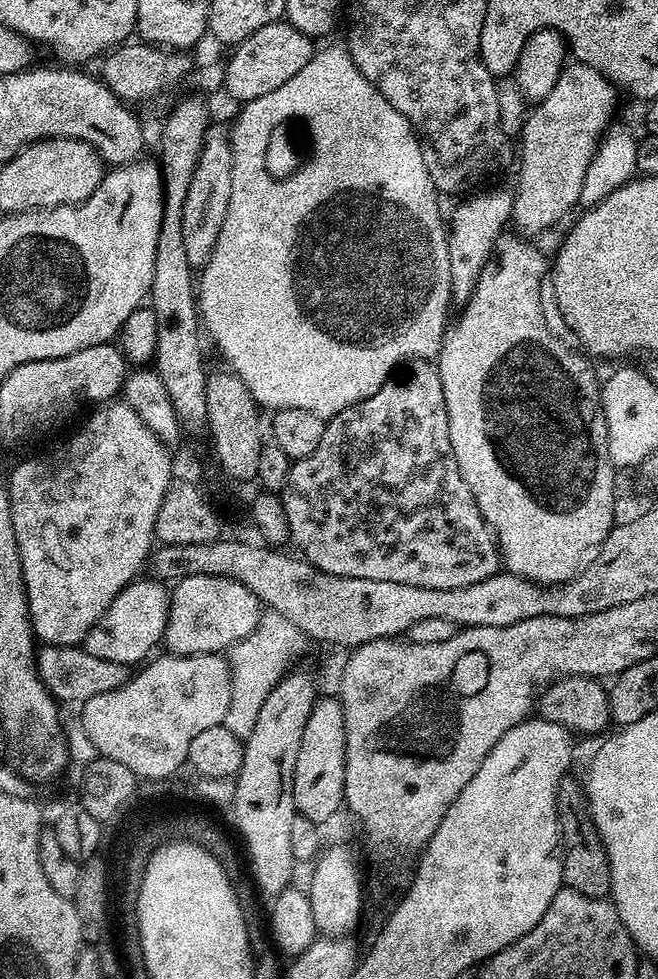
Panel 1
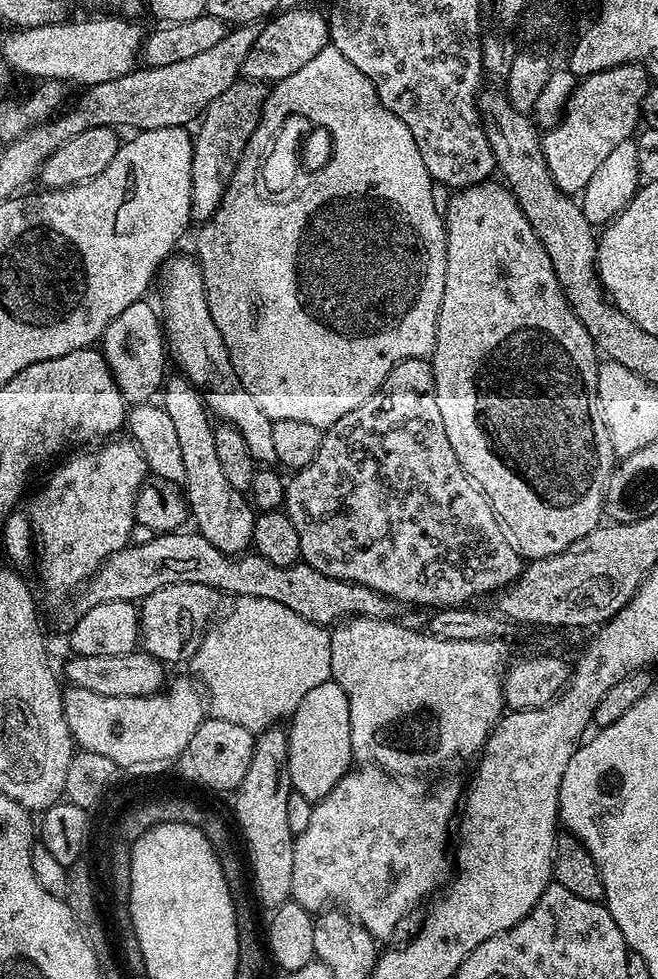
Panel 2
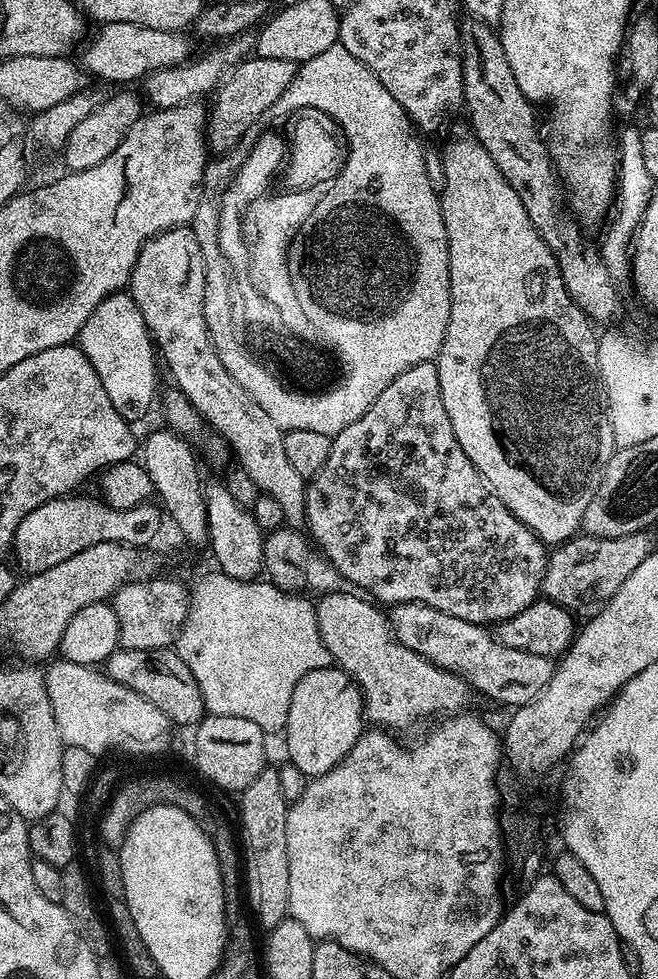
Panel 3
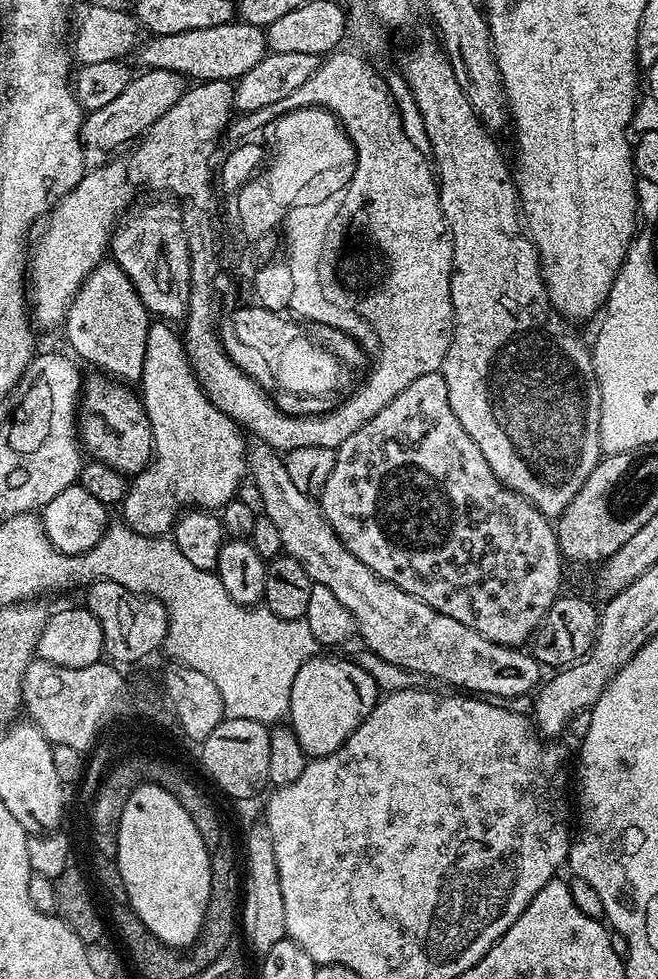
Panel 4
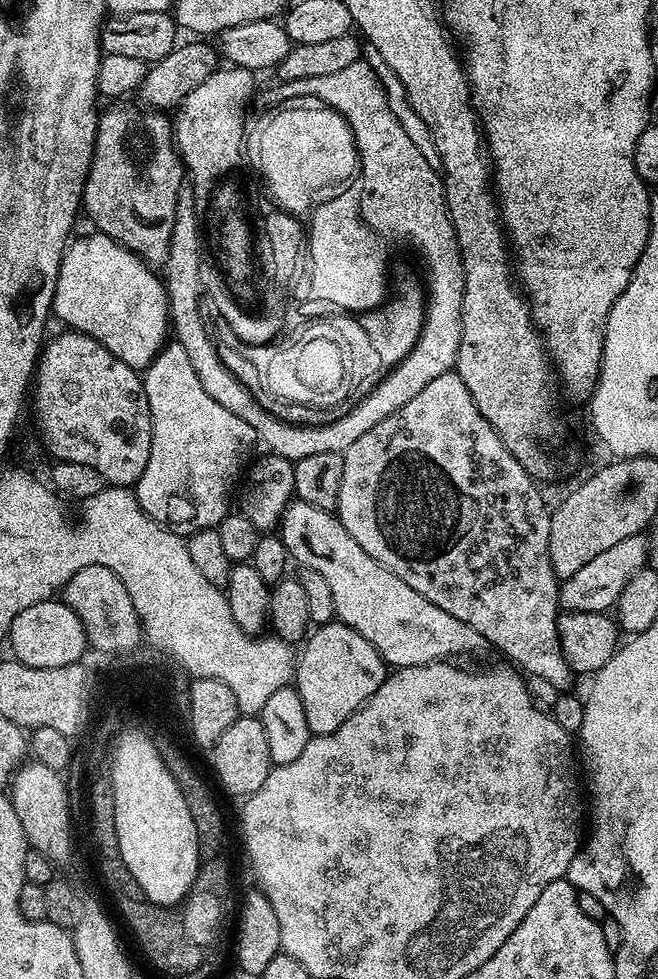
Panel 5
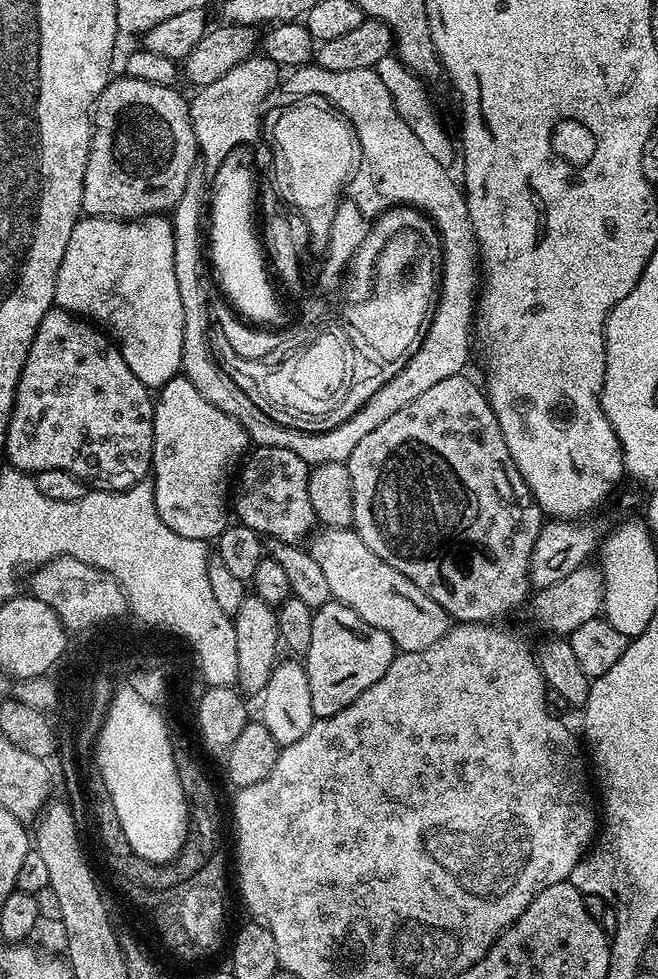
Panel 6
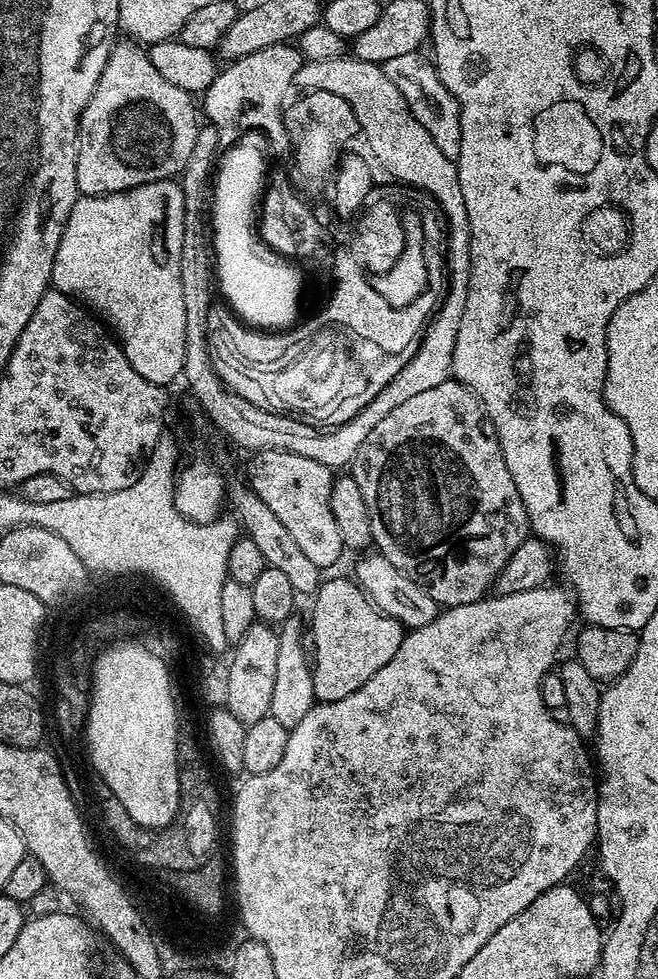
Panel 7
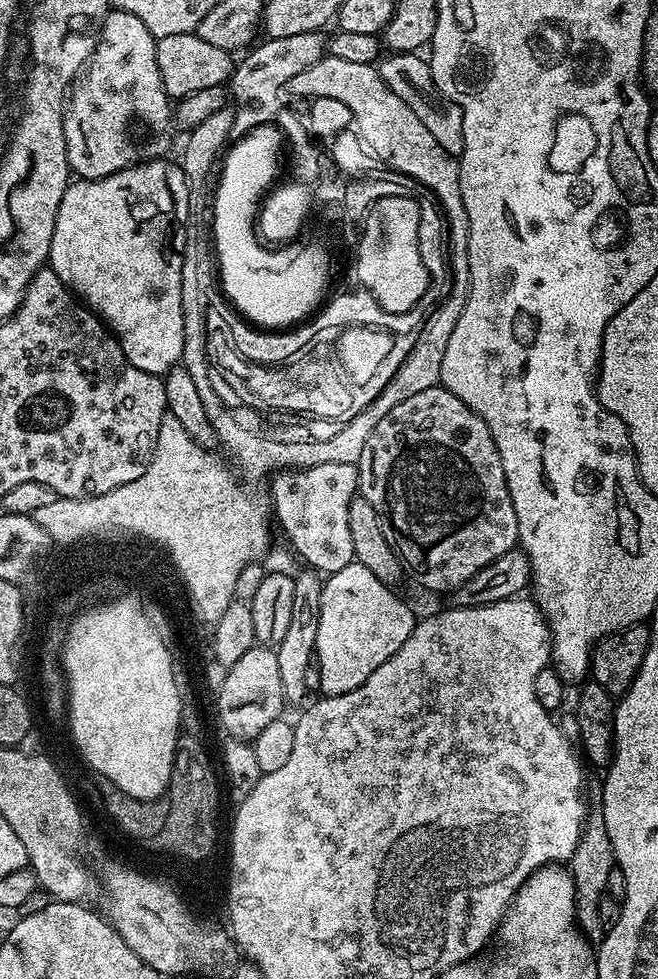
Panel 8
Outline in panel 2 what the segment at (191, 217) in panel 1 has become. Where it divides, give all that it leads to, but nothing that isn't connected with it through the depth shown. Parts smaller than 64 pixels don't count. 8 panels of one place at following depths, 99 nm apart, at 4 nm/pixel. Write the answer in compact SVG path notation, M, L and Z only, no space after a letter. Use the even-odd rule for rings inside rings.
M243 78L230 85L210 106L206 106L203 116L199 117L200 129L195 129L192 141L192 165L190 166L190 202L193 221L203 222L210 219L214 210L222 202L234 170L240 165L242 154L250 142L250 134L260 121L264 109L264 99L269 89L258 80Z

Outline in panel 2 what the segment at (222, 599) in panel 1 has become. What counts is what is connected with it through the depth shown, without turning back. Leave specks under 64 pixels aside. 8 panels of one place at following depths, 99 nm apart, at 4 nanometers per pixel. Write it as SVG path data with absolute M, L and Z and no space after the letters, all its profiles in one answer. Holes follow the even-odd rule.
M178 582L154 590L146 599L139 601L140 639L139 647L149 652L155 660L171 666L179 660L187 661L198 650L200 639L217 619L216 607L222 600L221 593L198 582Z

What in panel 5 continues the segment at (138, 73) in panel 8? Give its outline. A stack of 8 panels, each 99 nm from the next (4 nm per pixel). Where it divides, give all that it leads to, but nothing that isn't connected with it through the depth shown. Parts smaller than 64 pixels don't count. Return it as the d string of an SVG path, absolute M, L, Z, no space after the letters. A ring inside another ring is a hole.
M120 102L99 117L96 143L88 180L84 183L83 211L96 223L95 231L117 240L123 248L140 257L149 266L163 265L170 250L170 234L174 230L178 190L186 183L186 169L176 151L174 124L163 111L135 108Z

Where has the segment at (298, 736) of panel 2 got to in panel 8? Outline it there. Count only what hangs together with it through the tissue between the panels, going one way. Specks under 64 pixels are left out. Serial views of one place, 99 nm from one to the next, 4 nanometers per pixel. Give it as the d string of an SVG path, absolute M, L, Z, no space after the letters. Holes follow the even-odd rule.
M350 563L329 575L322 586L322 602L318 606L318 638L316 639L316 651L314 662L320 668L319 691L326 696L338 694L350 694L350 690L358 690L390 654L398 654L402 650L402 642L410 638L412 631L416 629L418 616L412 613L412 608L400 596L395 596L393 589L385 584L366 566Z

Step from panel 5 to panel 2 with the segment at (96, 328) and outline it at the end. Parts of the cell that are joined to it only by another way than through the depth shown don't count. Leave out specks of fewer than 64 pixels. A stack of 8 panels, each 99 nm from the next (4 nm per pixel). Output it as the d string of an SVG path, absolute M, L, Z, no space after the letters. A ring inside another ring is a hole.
M141 302L134 306L126 306L102 337L102 351L110 370L114 374L114 382L118 390L124 395L129 405L147 404L152 396L161 391L166 379L164 372L164 356L166 360L166 341L161 317L157 309ZM153 308L153 309L152 309Z

